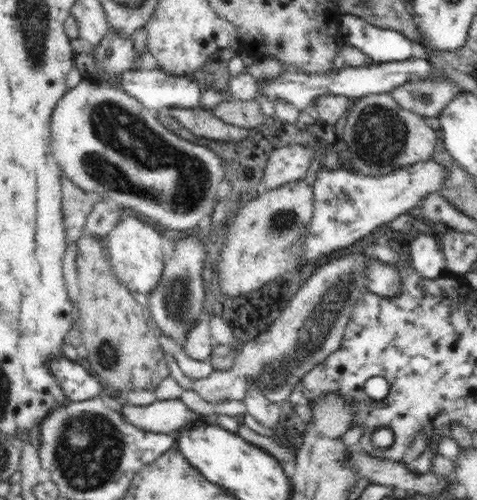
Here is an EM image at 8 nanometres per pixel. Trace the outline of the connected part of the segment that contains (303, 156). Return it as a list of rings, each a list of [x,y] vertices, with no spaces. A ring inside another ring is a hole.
[[[296,144],[274,149],[264,172],[264,182],[268,189],[280,188],[288,182],[303,180],[312,164],[311,150]]]

